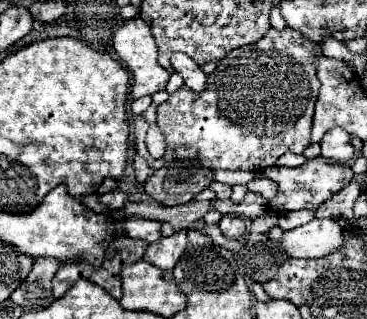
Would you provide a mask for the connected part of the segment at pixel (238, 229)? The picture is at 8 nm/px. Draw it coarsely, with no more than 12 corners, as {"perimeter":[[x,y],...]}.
{"perimeter":[[229,214],[219,220],[227,238],[239,240],[247,230],[245,220]]}

